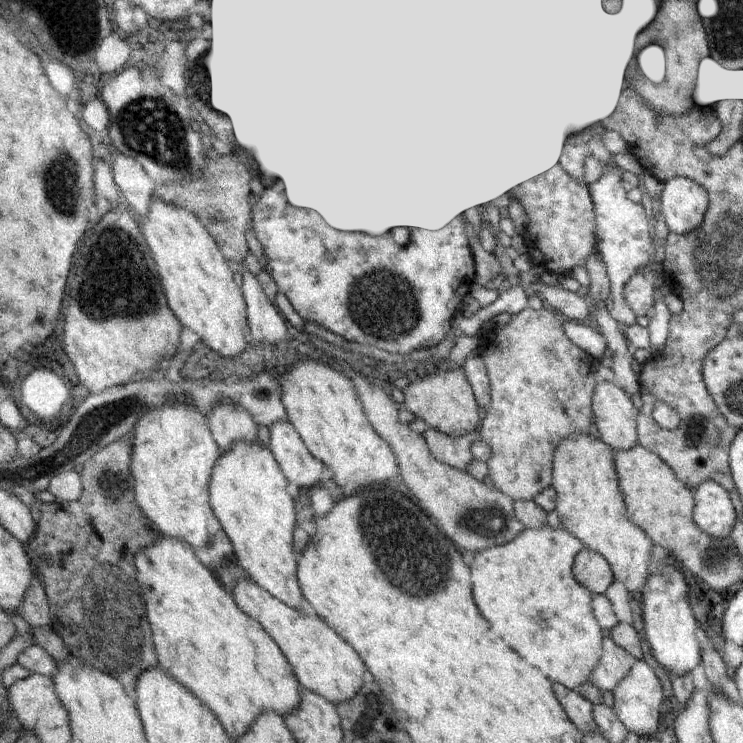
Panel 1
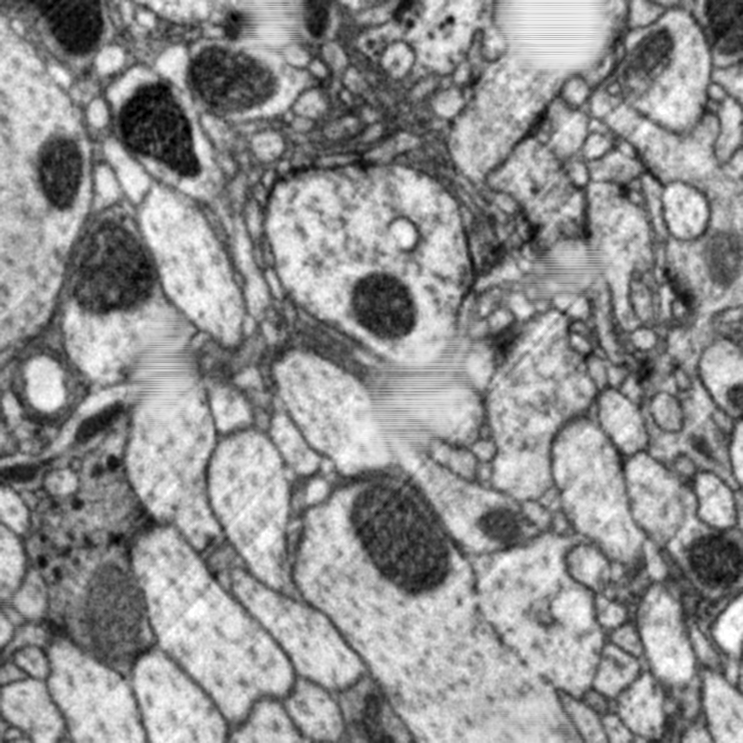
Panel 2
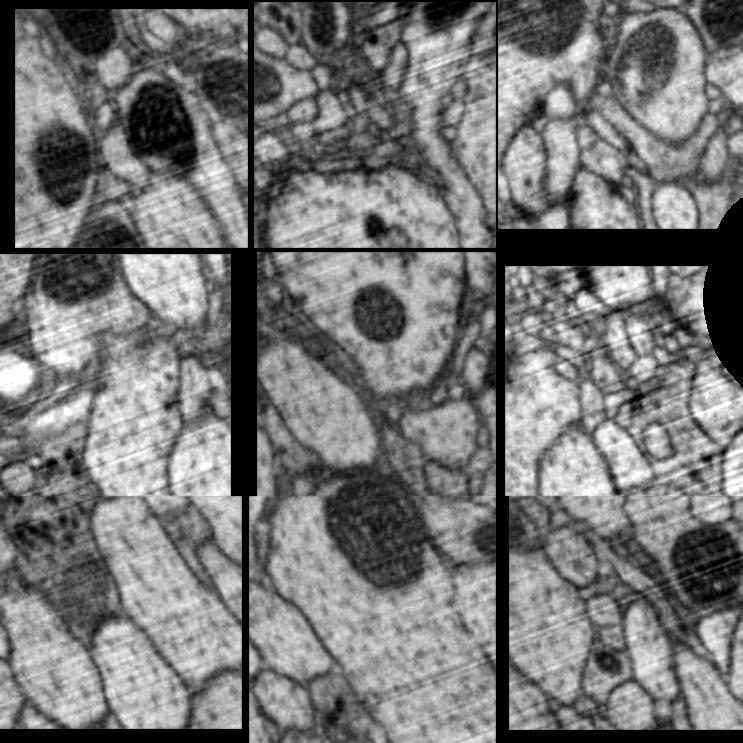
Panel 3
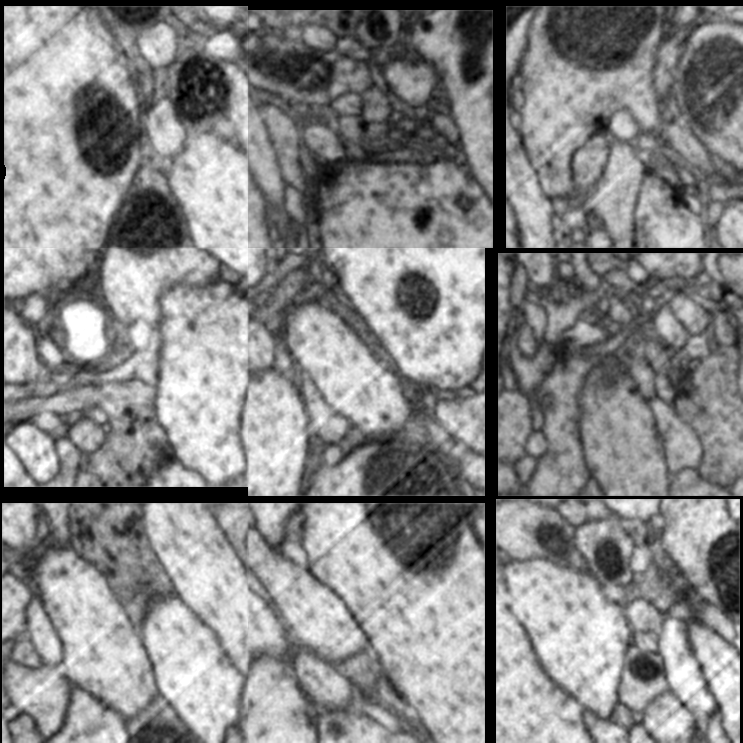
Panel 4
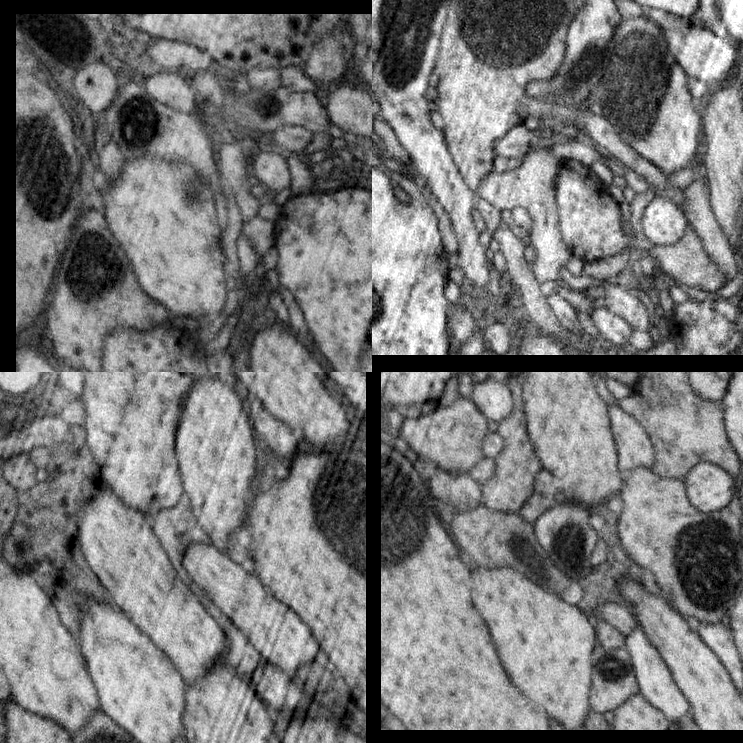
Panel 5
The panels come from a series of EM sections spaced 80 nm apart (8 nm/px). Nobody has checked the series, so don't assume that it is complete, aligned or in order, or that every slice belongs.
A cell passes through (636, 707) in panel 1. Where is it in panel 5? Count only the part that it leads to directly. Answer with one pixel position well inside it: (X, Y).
(637, 720)

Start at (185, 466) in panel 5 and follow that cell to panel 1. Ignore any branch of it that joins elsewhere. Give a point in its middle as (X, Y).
(249, 492)

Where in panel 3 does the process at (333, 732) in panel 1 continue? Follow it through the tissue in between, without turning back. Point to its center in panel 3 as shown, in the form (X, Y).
(289, 704)

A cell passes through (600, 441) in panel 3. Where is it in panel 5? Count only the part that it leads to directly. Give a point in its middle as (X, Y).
(636, 450)

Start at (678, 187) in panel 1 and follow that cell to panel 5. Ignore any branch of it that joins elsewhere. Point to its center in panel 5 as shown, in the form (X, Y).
(665, 222)

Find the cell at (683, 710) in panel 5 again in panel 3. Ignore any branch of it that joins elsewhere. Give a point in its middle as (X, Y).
(648, 643)

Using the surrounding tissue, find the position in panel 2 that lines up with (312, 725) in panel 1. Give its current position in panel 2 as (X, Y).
(312, 725)

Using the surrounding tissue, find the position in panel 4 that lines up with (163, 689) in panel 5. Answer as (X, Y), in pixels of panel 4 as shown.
(216, 664)

